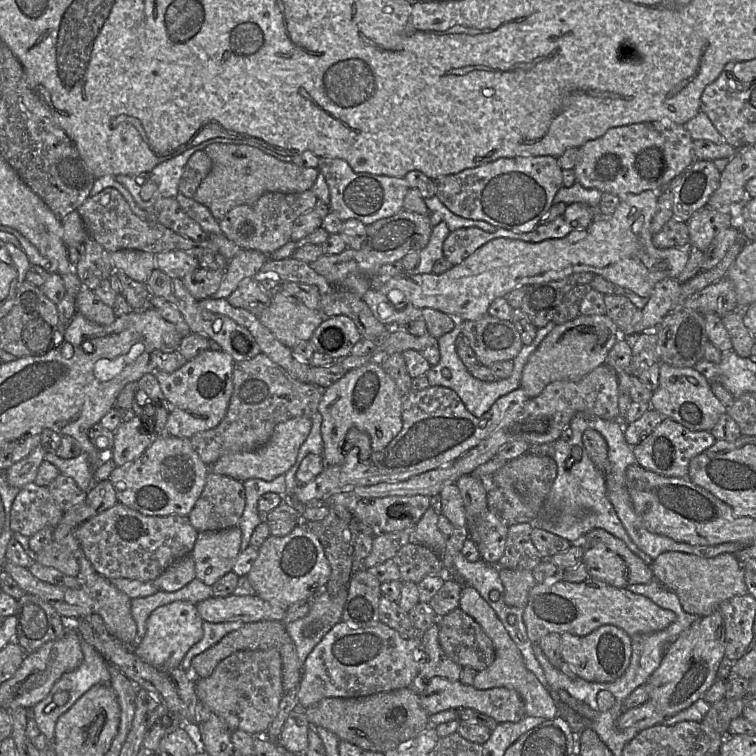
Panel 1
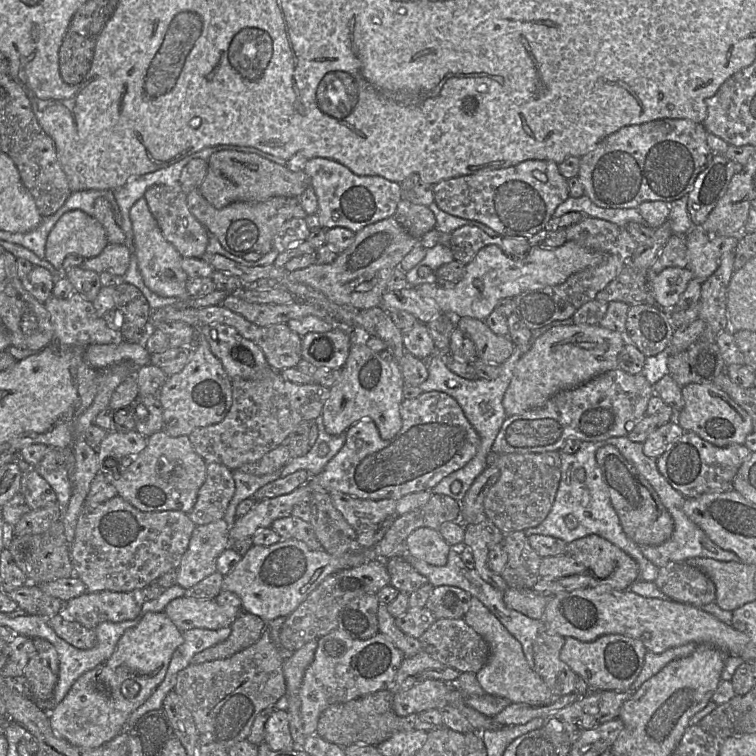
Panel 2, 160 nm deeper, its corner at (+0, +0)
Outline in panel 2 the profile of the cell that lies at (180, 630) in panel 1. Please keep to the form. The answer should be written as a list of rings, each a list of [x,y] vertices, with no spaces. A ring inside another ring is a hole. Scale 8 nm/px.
[[[144,612],[140,622],[120,637],[111,657],[84,673],[48,714],[50,726],[70,744],[95,749],[127,728],[130,715],[164,680],[169,663],[183,643],[181,632],[164,612]]]

